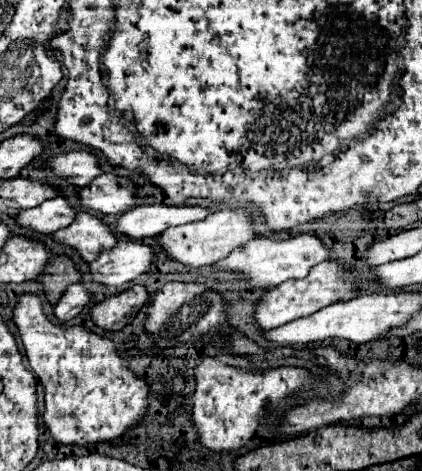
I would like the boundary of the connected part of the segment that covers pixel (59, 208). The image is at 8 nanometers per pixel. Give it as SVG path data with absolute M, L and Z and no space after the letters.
M58 196L56 200L42 202L38 208L20 212L16 220L20 226L32 228L40 234L54 234L60 228L66 228L68 224L72 224L74 216L76 216L76 210L70 206L68 198Z

